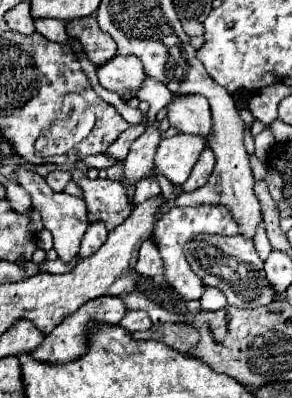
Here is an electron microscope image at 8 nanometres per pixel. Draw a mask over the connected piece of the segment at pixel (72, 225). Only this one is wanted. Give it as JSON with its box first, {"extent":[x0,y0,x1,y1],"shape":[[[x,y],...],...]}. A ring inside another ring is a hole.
{"extent":[18,169,88,263],"shape":[[[18,169],[18,183],[30,193],[32,197],[32,203],[34,203],[34,209],[42,215],[42,221],[44,221],[44,227],[52,233],[54,237],[54,249],[58,253],[58,259],[64,261],[64,263],[70,263],[78,251],[80,251],[80,239],[84,237],[84,231],[88,229],[88,209],[84,207],[84,199],[78,199],[78,197],[72,197],[72,195],[66,195],[66,193],[54,193],[46,179],[42,179],[40,175],[28,171],[28,169]]]}

